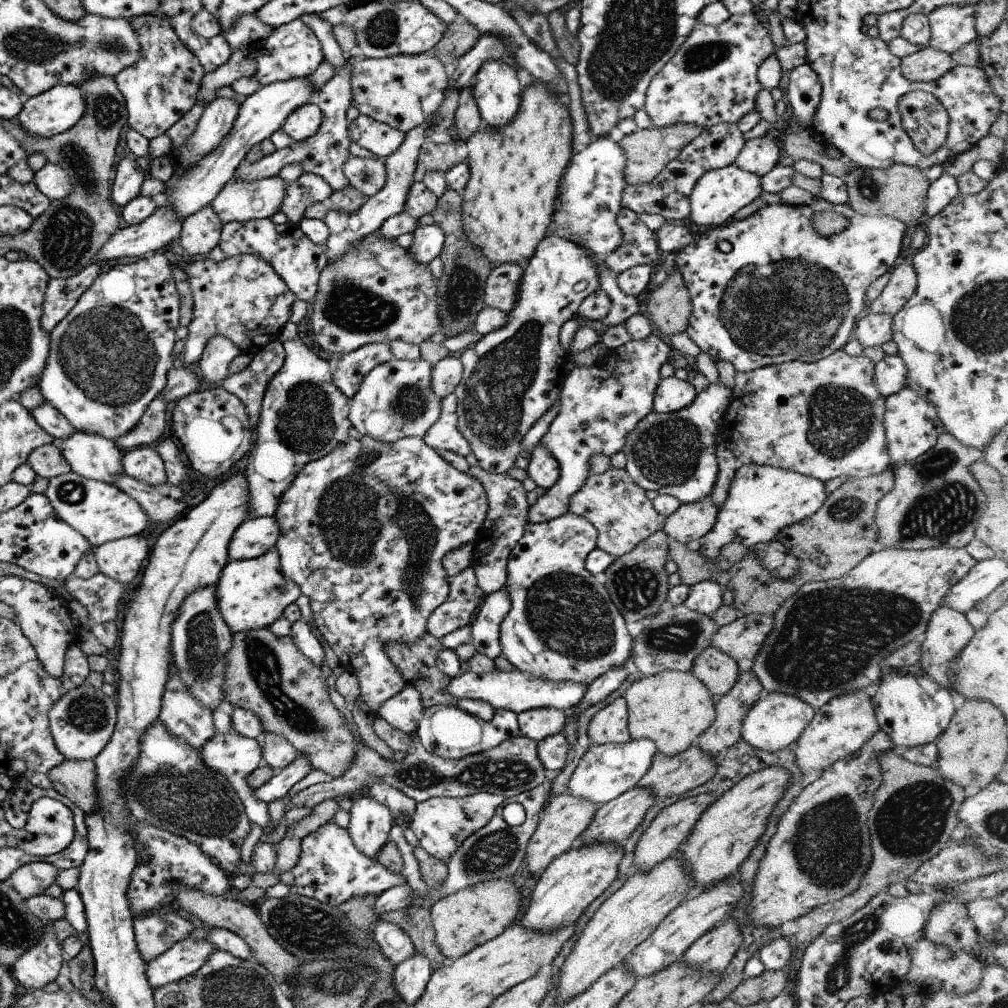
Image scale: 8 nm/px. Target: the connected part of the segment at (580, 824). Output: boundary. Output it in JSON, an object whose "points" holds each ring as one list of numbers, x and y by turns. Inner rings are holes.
{"points":[[568,793,552,796,544,806,544,817,540,818,538,827,526,846,526,855,524,860,527,862,528,874,542,874,552,860,556,860,558,856,568,853,577,845,578,839,582,832,588,828,588,824,592,822,592,816,597,812,598,806,594,802,588,800,580,800,576,796,570,796]]}

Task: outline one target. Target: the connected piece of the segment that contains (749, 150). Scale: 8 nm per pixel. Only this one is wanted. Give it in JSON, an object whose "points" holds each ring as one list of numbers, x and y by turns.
{"points":[[766,134,746,141,734,164,744,172,762,178,779,164,780,151,779,138]]}

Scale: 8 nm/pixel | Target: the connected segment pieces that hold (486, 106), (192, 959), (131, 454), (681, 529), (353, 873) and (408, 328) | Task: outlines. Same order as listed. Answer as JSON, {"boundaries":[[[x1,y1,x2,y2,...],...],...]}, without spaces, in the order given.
{"boundaries":[[[490,60,478,70,472,85,472,95,478,104,481,120,490,128,502,128,514,120,522,102,523,86,519,82,516,68,510,68,504,62]],[[186,938,174,944,155,960,146,962,148,984,156,990,192,976,206,964,214,950,218,948,208,938]],[[138,446,128,450,122,458,122,468,131,478,150,485,167,482,164,462,154,446]],[[710,496,698,502,681,504,676,512,665,518,663,531,682,545,700,540,712,531,718,510,719,508,712,504]],[[333,822,308,834,300,846,298,861,291,870,295,878,294,892,298,895,338,907,354,896,378,897,398,884,407,884,402,874,388,872,376,858,368,858,364,852,360,852,352,843,347,828,340,828]],[[379,230,362,238,358,244,348,248,344,256,330,262,320,272,318,292,310,304,310,318,315,340,324,350,334,354,354,352,370,343,402,340,420,345,440,332,442,322,438,318,437,279,426,264,416,262,408,250,398,244,398,239,384,238]]]}

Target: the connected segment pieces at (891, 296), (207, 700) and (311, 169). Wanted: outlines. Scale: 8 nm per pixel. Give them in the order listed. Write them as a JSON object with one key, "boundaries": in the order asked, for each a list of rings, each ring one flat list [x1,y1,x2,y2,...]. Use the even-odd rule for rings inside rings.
{"boundaries":[[[910,264,892,270,890,280,882,293,870,304,868,312,874,315,894,316,908,303,917,288,917,275]],[[206,586,190,592,180,604,176,620,171,627,171,652,180,680,188,686,188,692,200,700,212,713,222,703,222,686,225,685,226,656,232,648,232,633,224,616,218,610,216,586]],[[350,56,346,57,346,66,335,72,334,77,322,86,315,97,315,102,322,112,322,123,318,132,307,140,295,142,288,148,276,150,273,154,265,155,254,164,240,164,232,180,260,180,260,178,276,177,284,166,298,164,302,172,314,173,324,179,332,191,344,190,350,186,343,172,344,162,351,158,349,146,349,124,346,120,347,110,352,106]]]}

